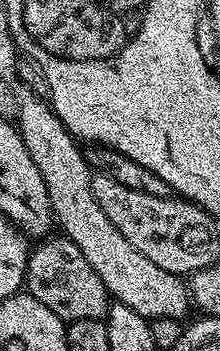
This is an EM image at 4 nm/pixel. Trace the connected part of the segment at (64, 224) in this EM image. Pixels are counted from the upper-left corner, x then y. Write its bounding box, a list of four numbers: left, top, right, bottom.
[16,88,192,320]

